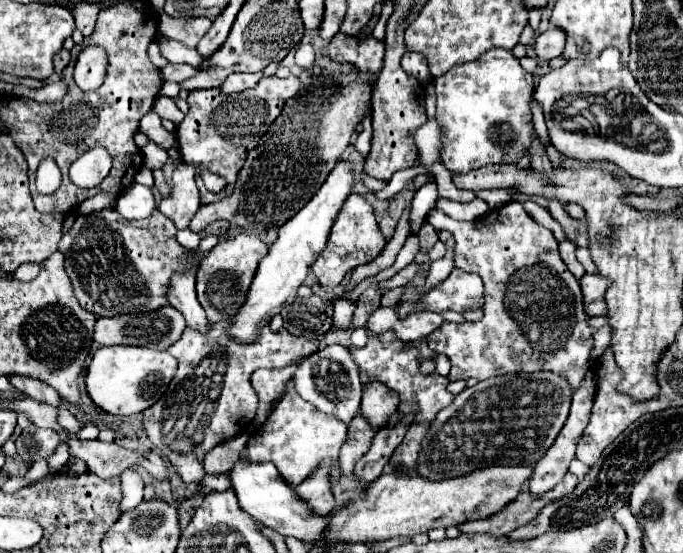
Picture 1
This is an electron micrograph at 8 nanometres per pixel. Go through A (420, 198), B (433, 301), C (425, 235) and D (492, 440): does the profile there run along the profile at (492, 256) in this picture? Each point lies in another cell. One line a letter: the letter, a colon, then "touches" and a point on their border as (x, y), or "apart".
A: touches (427, 214)
B: touches (480, 279)
C: touches (432, 225)
D: touches (532, 371)

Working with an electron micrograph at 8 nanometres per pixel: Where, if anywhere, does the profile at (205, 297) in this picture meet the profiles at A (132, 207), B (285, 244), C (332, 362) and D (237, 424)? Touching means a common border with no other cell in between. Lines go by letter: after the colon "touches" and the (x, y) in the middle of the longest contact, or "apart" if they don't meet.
A: apart
B: touches (251, 283)
C: apart
D: touches (222, 319)

